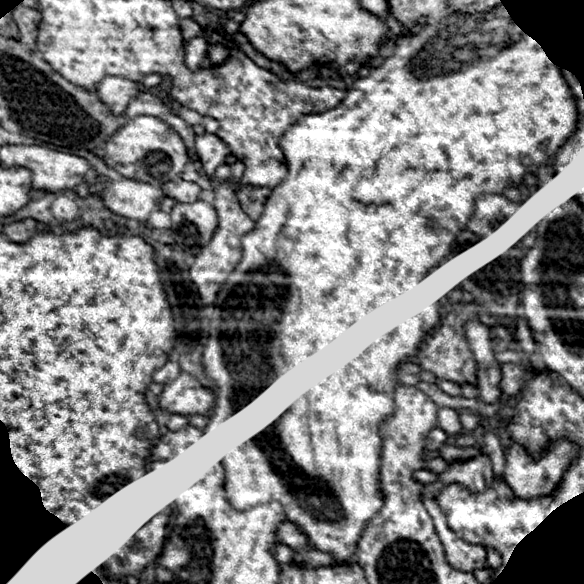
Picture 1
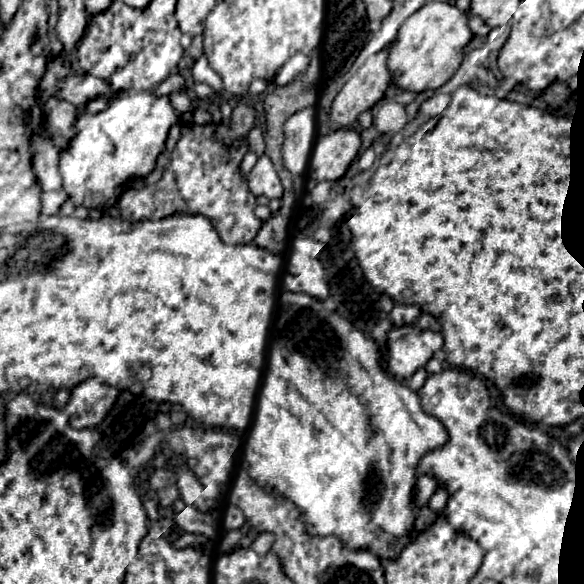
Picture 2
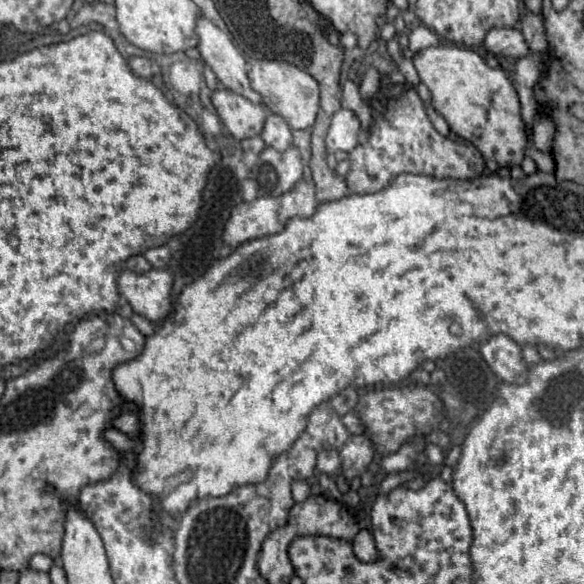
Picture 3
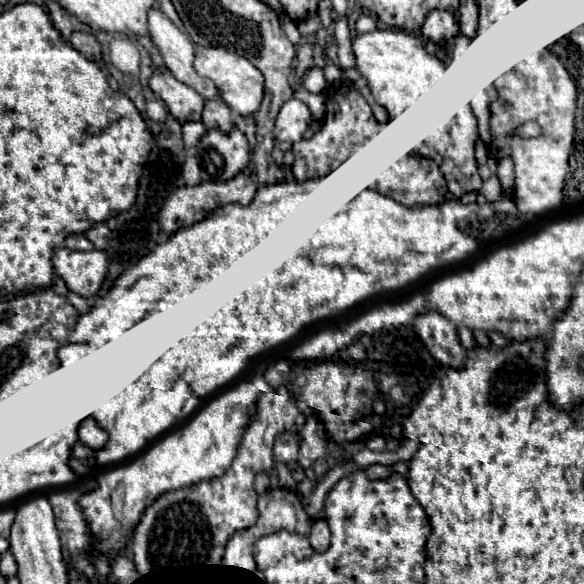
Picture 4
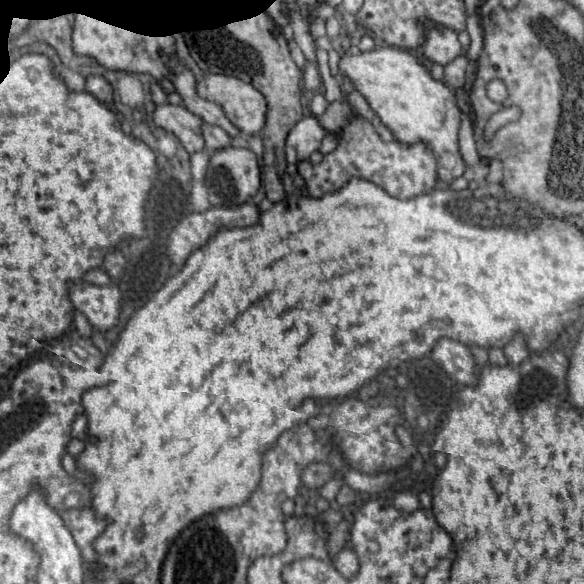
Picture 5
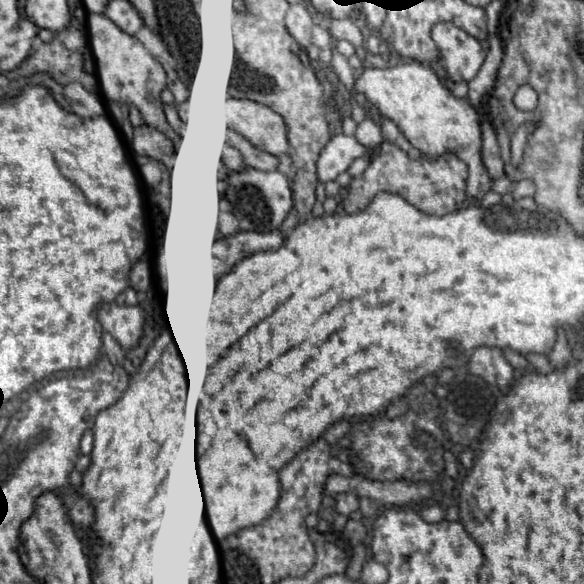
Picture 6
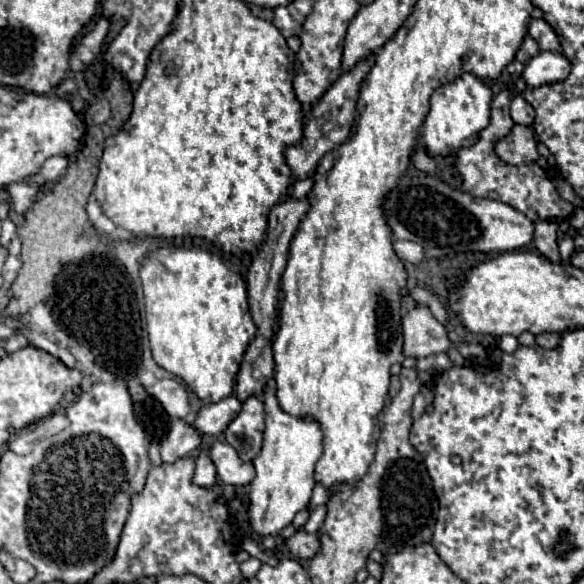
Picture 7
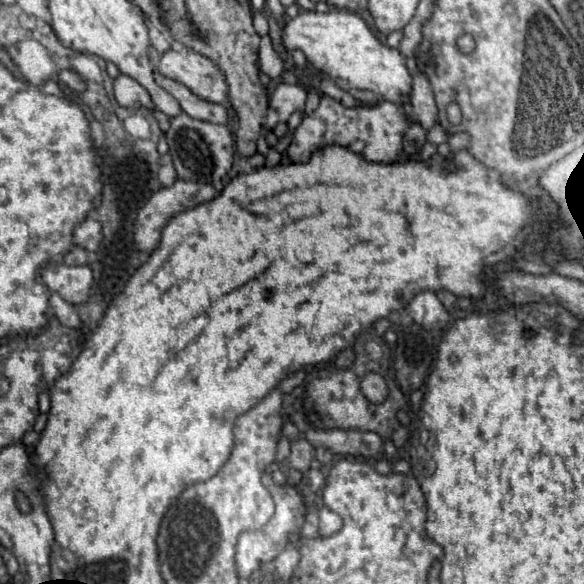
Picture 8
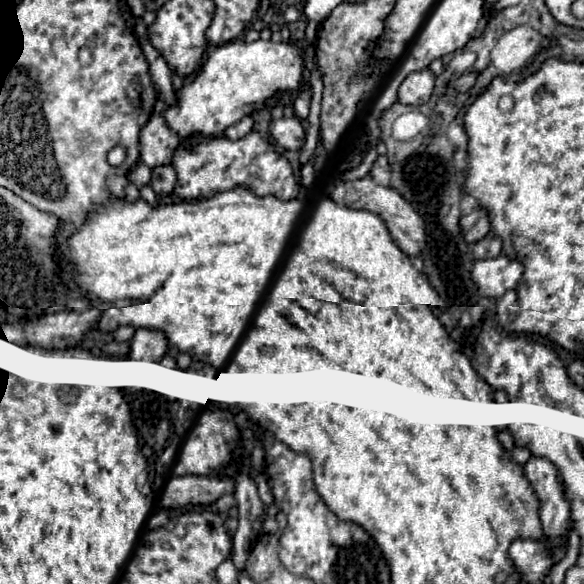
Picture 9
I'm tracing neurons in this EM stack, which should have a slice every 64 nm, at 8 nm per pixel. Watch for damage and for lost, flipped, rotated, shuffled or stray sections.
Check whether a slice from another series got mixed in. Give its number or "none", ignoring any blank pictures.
7

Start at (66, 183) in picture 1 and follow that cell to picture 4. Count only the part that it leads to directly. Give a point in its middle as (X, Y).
(177, 52)

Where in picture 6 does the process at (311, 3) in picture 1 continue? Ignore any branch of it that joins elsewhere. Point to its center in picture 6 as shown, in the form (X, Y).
(438, 124)

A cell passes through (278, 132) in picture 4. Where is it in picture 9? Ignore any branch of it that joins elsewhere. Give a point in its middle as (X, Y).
(287, 134)

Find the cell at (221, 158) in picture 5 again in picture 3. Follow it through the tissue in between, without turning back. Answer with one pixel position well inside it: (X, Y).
(278, 173)

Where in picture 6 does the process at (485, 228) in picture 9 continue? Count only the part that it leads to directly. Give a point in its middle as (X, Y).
(140, 274)

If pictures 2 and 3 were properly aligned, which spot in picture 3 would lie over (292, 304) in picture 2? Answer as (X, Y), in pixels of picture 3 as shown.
(265, 250)

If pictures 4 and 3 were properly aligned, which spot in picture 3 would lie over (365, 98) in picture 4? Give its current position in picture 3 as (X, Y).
(419, 107)

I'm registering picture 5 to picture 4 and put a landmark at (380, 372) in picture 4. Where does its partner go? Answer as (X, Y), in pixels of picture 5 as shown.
(404, 403)

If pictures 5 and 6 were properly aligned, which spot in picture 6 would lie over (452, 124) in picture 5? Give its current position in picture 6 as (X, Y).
(482, 136)

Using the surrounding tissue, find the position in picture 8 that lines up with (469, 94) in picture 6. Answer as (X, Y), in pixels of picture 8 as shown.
(407, 41)

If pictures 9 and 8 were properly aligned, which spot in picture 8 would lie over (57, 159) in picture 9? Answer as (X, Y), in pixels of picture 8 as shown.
(511, 121)

